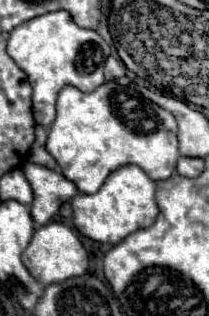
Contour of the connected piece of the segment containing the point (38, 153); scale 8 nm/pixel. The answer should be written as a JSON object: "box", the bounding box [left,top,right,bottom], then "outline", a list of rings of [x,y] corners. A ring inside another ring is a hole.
{"box":[30,125,58,169],"outline":[[[38,125],[38,127],[36,127],[34,147],[30,147],[30,161],[32,161],[32,163],[38,163],[38,165],[44,165],[44,167],[50,167],[50,169],[58,169],[56,159],[46,151],[46,139],[48,139],[46,127]]]}

